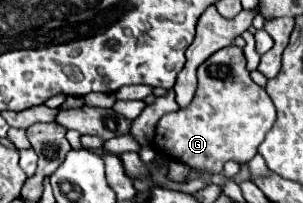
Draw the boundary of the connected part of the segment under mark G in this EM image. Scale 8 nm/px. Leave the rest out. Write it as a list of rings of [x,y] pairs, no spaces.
[[[226,46],[200,66],[198,90],[192,104],[158,122],[152,148],[200,172],[220,174],[228,160],[238,164],[252,160],[274,122],[276,108],[266,90],[250,78],[244,52],[238,46]]]

